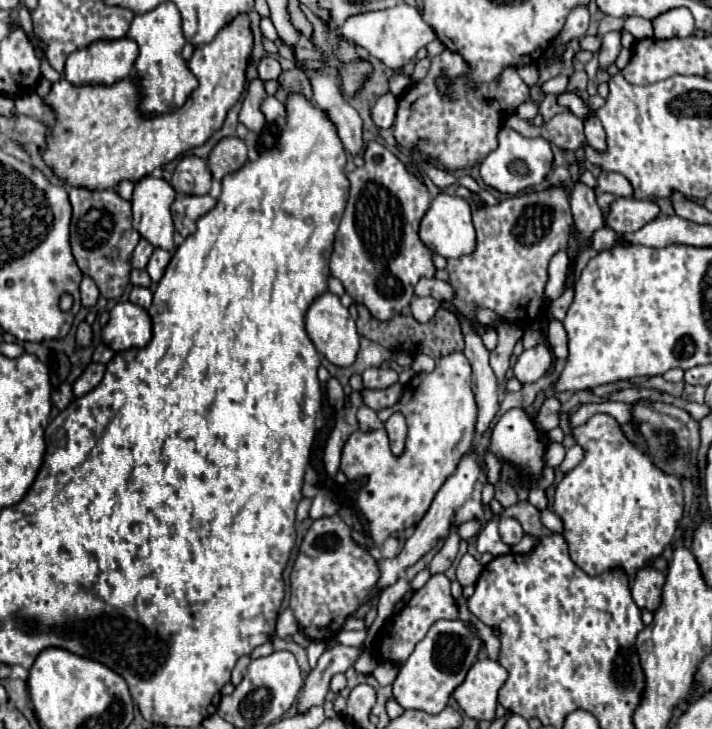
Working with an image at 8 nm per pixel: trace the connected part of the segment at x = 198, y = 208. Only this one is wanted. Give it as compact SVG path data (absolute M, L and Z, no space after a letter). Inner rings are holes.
M178 194L172 204L172 220L176 232L180 232L184 238L194 234L194 224L198 222L198 216L204 216L210 208L214 208L214 198L210 194L204 196Z

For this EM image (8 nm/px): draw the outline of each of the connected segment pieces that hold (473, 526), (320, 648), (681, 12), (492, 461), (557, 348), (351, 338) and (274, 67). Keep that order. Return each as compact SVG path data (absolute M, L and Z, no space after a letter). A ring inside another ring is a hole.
M470 520L470 522L466 522L466 524L462 524L462 526L458 528L458 536L460 536L462 540L468 540L470 536L478 534L478 530L480 530L480 520Z
M312 641L307 651L307 657L310 667L313 669L322 653L325 651L326 644L324 641Z
M674 8L652 20L654 38L686 38L694 32L694 18L688 8Z
M486 450L486 452L484 452L484 462L486 462L486 466L488 466L488 482L490 482L490 484L496 484L496 482L500 480L502 460L500 460L494 452Z
M552 320L548 324L548 346L556 358L566 358L568 356L568 340L566 340L566 330L560 320Z
M326 292L326 294L318 296L312 302L312 306L308 308L306 332L308 332L310 340L314 342L316 350L320 354L324 354L328 358L328 362L332 362L334 366L340 366L340 368L346 368L346 366L354 364L356 354L358 354L358 342L360 342L360 336L358 336L358 330L356 330L356 322L350 318L350 314L342 306L340 298L334 296L332 292Z
M264 56L264 58L258 62L258 76L260 76L262 82L266 82L266 80L276 80L280 72L282 72L282 68L280 68L280 64L276 62L276 58L272 58L272 56Z

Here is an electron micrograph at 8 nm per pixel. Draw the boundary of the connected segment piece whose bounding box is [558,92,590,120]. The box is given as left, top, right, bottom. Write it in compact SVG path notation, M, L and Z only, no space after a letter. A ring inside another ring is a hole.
M564 92L564 94L560 94L560 98L558 98L558 102L562 104L562 106L566 106L568 110L572 110L576 116L580 116L582 120L590 114L590 110L586 108L586 104L582 102L582 98L580 96L576 96L576 94L570 94L570 92Z

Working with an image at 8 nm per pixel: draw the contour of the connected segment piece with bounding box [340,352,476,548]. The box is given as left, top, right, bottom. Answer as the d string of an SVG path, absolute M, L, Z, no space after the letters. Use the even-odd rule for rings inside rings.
M454 352L450 356L438 358L436 368L432 372L420 372L404 386L404 392L402 392L400 400L396 402L396 406L384 408L378 412L378 418L382 422L386 422L388 416L392 416L398 410L406 416L408 436L406 436L404 452L400 456L392 454L384 428L378 428L372 432L354 432L346 440L344 450L342 450L342 466L340 468L350 482L360 484L356 504L368 522L366 534L370 534L372 546L380 548L390 534L406 530L410 526L416 526L428 512L428 508L430 508L436 492L444 484L444 480L456 470L458 460L472 448L476 408L474 408L474 394L470 388L470 372L472 372L470 362L466 360L466 356L462 352Z

